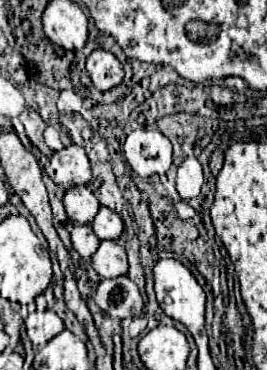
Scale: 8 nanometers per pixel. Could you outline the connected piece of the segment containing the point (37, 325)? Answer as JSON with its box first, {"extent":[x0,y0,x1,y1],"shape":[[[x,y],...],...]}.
{"extent":[25,312,64,350],"shape":[[[33,312],[25,320],[25,329],[35,350],[41,350],[53,336],[64,330],[64,323],[55,312]]]}

